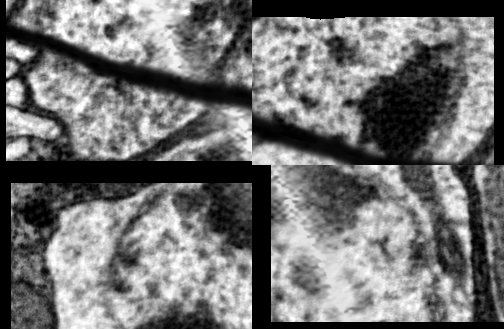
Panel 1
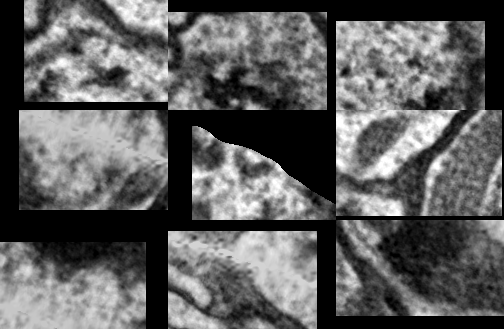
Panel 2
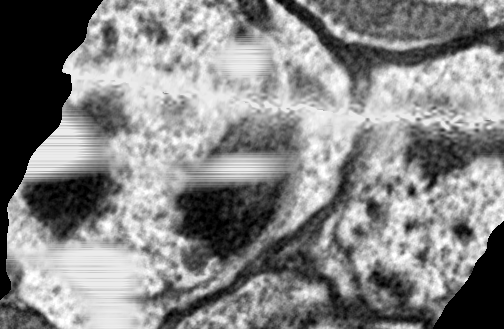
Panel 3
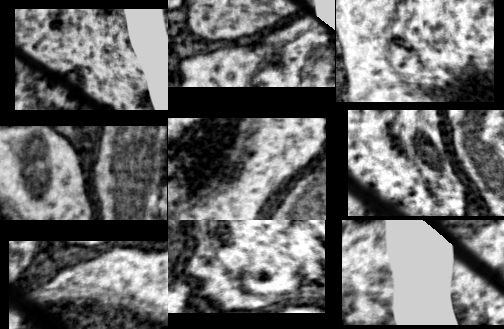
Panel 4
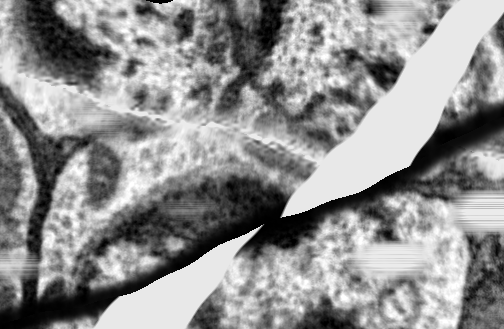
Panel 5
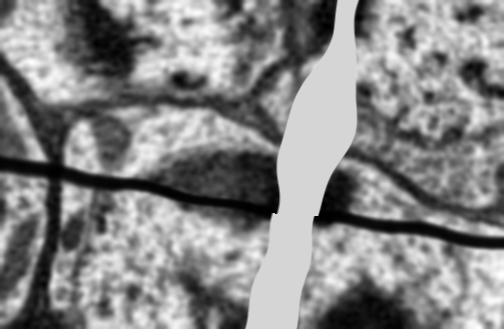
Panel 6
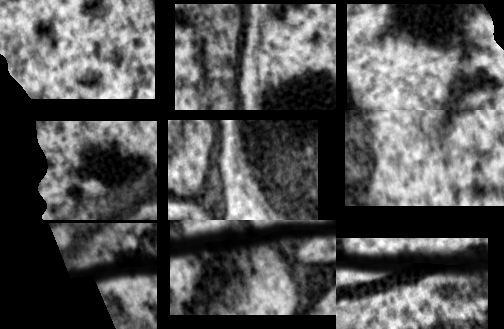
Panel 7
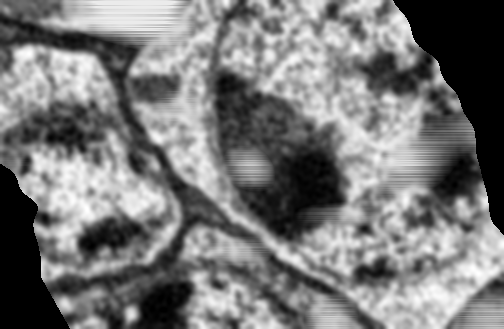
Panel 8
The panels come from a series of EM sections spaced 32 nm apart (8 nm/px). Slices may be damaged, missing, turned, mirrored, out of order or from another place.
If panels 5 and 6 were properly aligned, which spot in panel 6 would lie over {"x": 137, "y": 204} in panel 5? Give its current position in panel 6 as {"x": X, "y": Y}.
{"x": 146, "y": 173}

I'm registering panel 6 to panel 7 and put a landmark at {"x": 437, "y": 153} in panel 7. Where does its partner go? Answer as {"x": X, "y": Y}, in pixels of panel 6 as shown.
{"x": 171, "y": 266}

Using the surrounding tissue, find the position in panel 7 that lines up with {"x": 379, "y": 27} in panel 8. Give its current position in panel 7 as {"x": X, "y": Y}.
{"x": 491, "y": 127}

